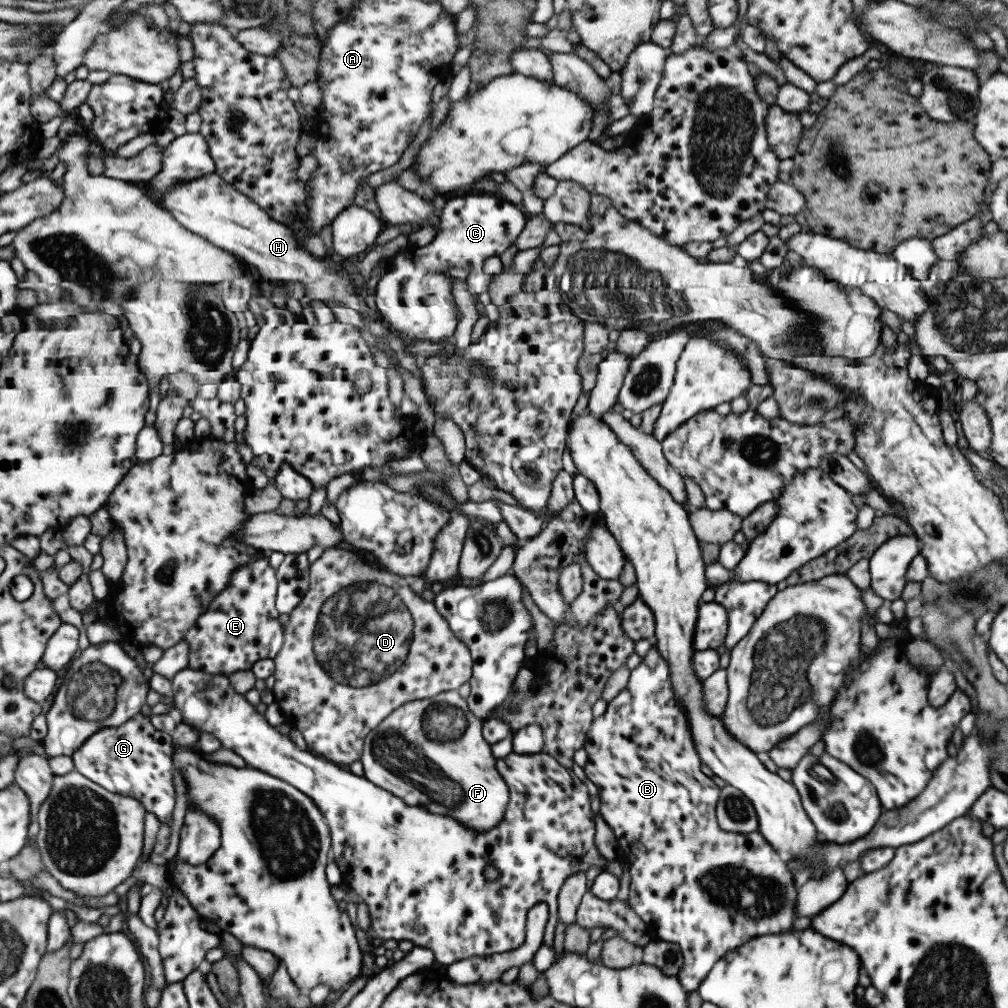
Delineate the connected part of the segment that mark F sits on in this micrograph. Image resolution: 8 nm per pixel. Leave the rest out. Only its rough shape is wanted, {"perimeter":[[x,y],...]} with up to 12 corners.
{"perimeter":[[457,690],[366,735],[362,777],[475,834],[509,800]]}

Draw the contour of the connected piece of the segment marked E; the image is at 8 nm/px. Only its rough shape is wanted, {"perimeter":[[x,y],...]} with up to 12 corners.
{"perimeter":[[240,566],[182,638],[187,667],[250,670],[283,642],[275,569]]}

